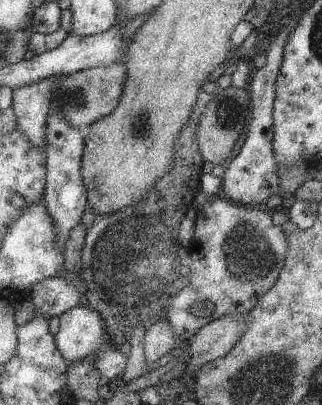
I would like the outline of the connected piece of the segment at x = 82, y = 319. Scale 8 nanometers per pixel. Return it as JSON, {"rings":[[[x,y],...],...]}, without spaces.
{"rings":[[[85,303],[60,316],[60,330],[54,339],[61,356],[71,360],[85,359],[109,344],[104,320]]]}

